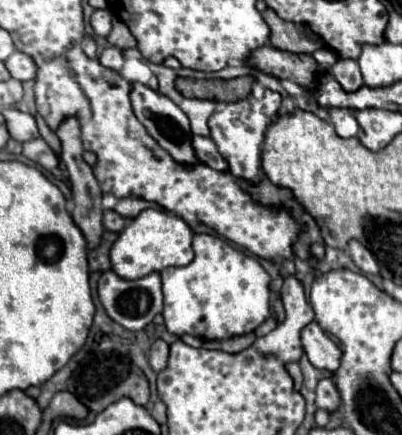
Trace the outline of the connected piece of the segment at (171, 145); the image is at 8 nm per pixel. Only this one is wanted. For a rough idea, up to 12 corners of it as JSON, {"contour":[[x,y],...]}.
{"contour":[[132,83],[134,115],[180,163],[198,163],[188,117]]}

